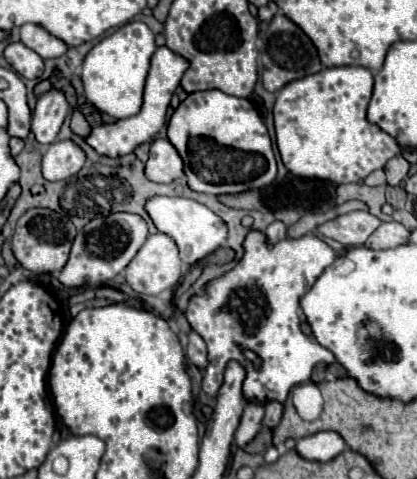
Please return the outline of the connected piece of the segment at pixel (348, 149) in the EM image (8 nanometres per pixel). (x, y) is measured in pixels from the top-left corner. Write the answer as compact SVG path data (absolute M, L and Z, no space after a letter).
M363 66L323 68L313 76L289 82L275 102L277 148L285 168L299 178L319 178L333 184L363 182L373 170L401 152L393 136L367 120L373 74Z

